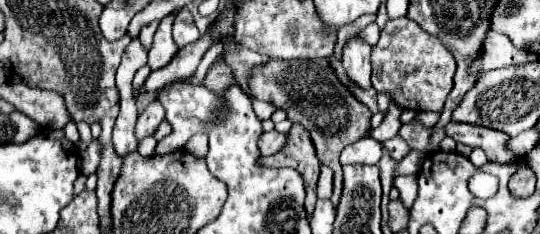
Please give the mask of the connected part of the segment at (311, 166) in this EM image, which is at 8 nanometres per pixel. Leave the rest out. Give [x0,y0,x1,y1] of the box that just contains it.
[262,124,320,214]

